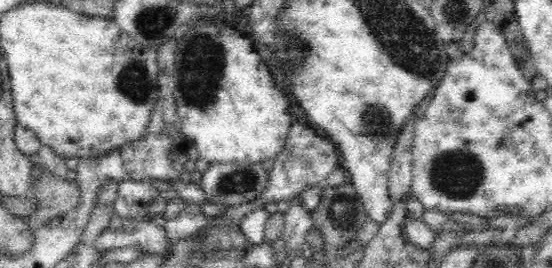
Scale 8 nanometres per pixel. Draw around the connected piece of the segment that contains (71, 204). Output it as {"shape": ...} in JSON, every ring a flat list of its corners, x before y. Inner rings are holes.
{"shape":[[45,171,37,185,33,184,33,197,36,197,40,204,37,212,28,219,34,228,45,226,56,215,64,217,81,202,82,189,77,180,56,178]]}

